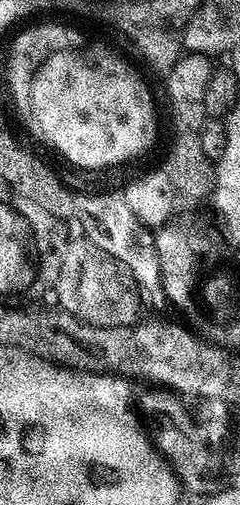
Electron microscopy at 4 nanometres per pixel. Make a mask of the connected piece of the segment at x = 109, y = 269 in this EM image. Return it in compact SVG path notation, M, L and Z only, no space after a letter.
M79 239L75 244L68 245L66 253L57 261L59 280L56 295L61 311L71 312L75 318L92 326L115 328L139 323L144 307L126 266L98 249L88 239Z

